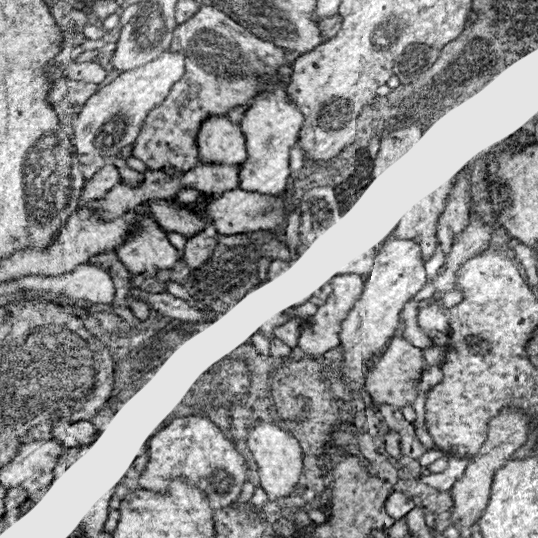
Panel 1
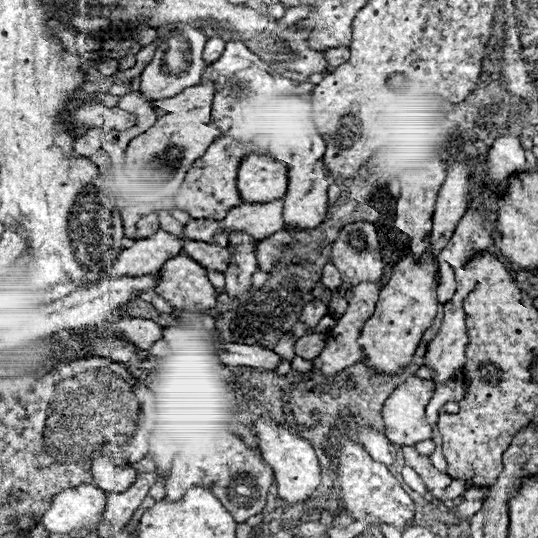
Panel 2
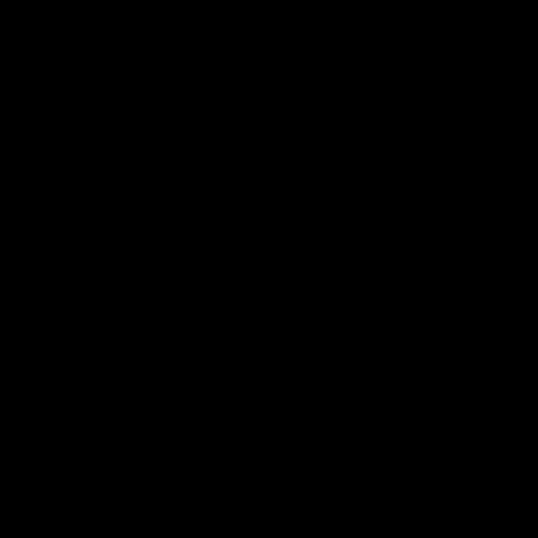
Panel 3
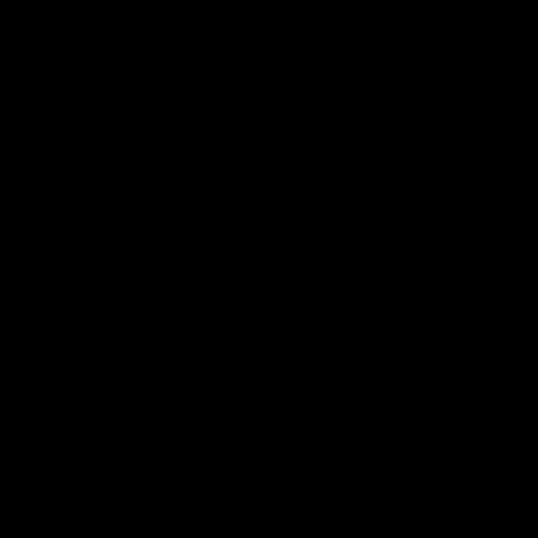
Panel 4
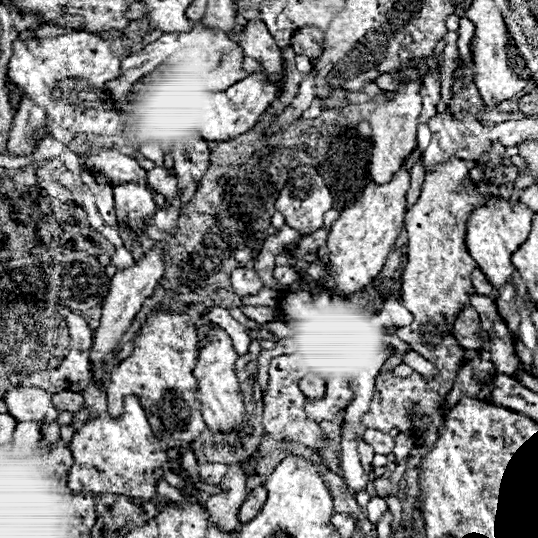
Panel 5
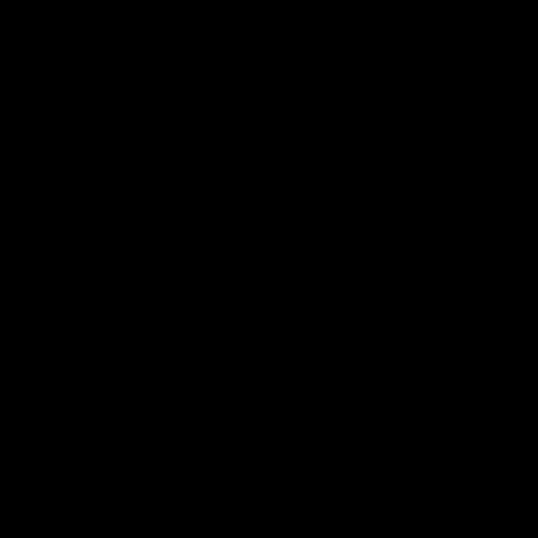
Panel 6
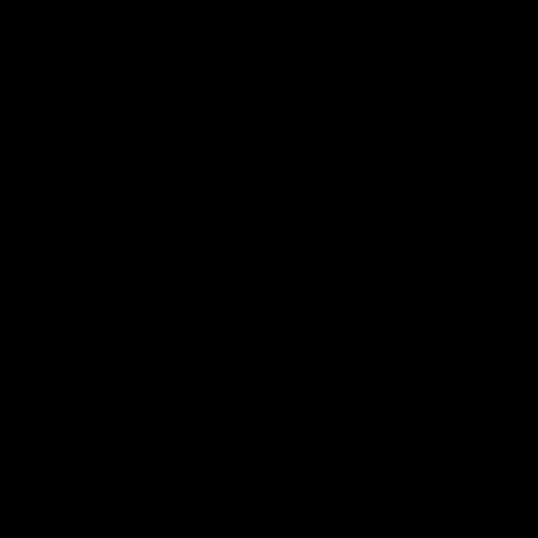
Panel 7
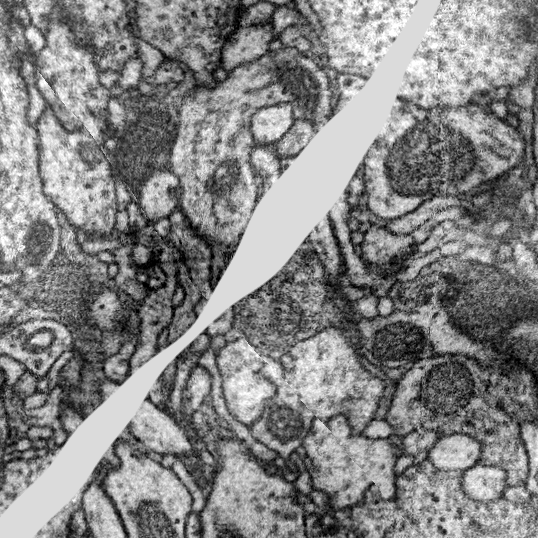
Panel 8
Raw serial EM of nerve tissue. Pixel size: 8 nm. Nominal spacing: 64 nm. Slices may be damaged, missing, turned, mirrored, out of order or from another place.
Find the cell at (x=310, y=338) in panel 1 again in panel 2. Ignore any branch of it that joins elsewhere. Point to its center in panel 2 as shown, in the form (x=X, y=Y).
(x=341, y=351)

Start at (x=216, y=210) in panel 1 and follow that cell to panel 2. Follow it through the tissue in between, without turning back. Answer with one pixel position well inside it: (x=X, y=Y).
(x=269, y=251)

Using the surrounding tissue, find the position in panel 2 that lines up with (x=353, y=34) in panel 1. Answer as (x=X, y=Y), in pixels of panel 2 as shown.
(x=367, y=57)

